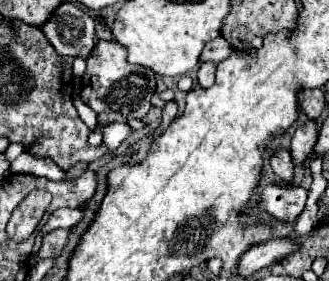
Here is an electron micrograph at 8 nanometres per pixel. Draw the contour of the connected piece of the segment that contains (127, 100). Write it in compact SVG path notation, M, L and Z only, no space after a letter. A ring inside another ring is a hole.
M99 39L87 57L87 71L83 75L83 101L97 113L101 127L109 123L127 123L129 119L143 119L151 109L151 97L157 85L157 75L147 67L137 67L127 61L127 51L117 41Z

